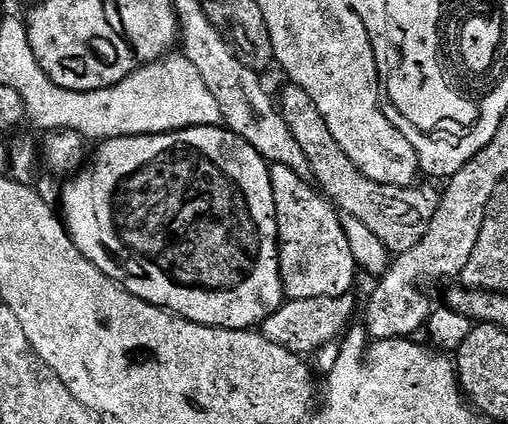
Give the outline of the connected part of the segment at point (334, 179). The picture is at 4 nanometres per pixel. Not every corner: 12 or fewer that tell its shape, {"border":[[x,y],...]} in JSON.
{"border":[[289,82],[279,111],[316,185],[390,253],[411,251],[438,189],[367,178]]}

